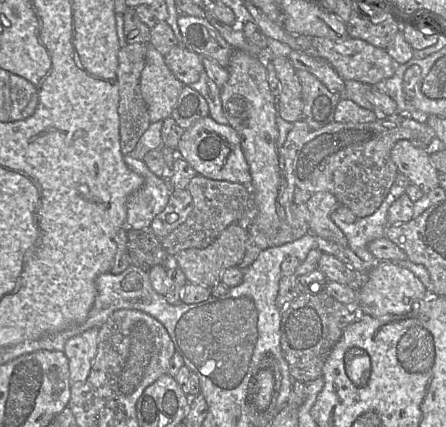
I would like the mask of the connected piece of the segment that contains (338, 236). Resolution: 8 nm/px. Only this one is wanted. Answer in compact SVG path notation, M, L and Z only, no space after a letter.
M317 192L307 202L310 231L315 237L349 247L346 236L331 219L340 203L330 192Z

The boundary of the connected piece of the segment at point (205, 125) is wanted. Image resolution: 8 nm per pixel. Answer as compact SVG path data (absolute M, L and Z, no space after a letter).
M210 115L197 120L184 131L178 147L177 155L185 159L200 175L213 180L224 180L250 186L251 173L241 148L241 140L229 124L217 123Z

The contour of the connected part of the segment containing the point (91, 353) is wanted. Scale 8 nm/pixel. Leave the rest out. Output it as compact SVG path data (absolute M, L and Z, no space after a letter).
M91 328L67 340L64 353L69 360L69 380L72 386L81 386L87 380L96 357L100 328Z

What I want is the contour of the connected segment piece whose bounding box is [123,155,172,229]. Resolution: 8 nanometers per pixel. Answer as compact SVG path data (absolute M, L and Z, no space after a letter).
M124 155L123 160L145 179L142 188L128 197L127 229L149 228L154 217L165 209L172 189L169 182L155 175L143 160L130 155Z

